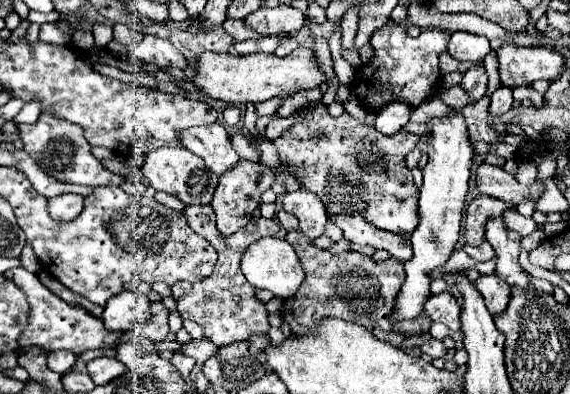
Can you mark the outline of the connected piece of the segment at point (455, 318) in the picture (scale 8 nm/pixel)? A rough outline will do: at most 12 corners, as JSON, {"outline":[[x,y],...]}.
{"outline":[[449,292],[429,296],[425,312],[449,330],[461,328],[461,306]]}

